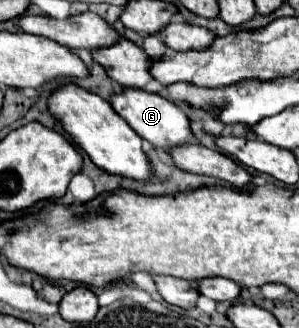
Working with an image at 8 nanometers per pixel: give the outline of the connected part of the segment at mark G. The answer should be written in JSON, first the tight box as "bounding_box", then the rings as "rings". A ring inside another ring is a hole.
{"bounding_box":[111,88,193,150],"rings":[[[125,88],[121,94],[115,94],[111,100],[113,110],[147,142],[151,142],[155,148],[171,150],[175,146],[183,146],[193,142],[193,132],[191,132],[191,122],[181,106],[175,106],[173,102],[167,102],[159,94],[149,94],[145,90],[137,88]]]}

